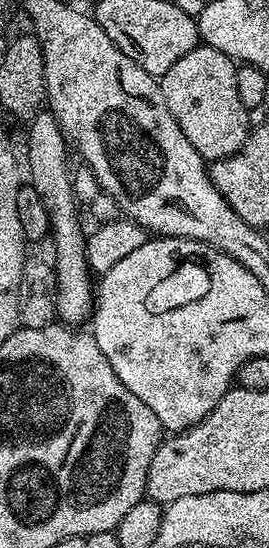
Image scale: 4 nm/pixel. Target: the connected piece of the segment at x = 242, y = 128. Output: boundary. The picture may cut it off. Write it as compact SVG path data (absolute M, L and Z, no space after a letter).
M201 43L194 51L182 55L182 59L178 59L178 63L174 63L174 67L170 67L170 71L159 78L160 90L166 99L166 107L170 107L170 115L174 115L178 127L182 127L182 135L186 135L190 143L194 143L194 151L198 151L198 155L202 155L208 163L234 155L240 150L242 143L246 143L250 132L250 110L244 106L242 99L238 99L237 68L237 62L227 53Z

